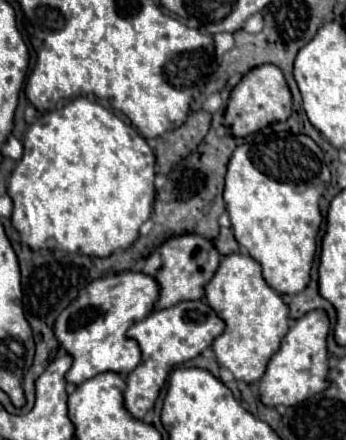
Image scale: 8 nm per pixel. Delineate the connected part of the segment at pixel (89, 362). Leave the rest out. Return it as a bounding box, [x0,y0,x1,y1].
[53,272,157,386]

